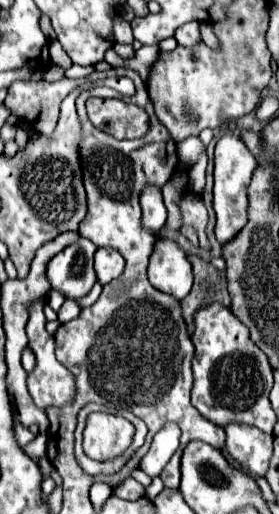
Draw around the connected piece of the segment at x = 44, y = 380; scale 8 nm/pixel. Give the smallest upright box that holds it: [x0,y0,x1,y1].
[26,298,76,408]

